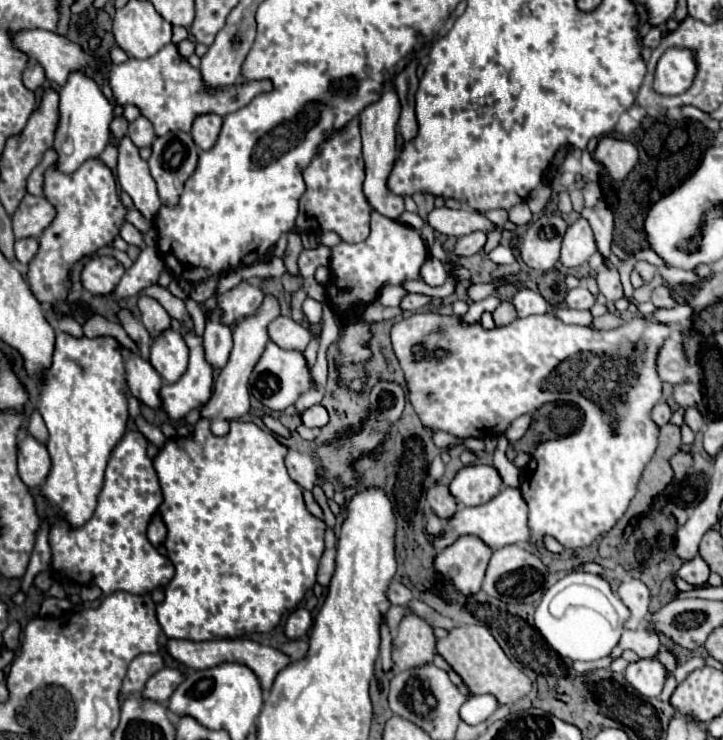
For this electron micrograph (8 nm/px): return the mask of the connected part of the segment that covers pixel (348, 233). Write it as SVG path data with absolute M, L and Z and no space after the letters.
M352 119L342 129L332 131L310 165L304 167L302 175L306 181L306 193L300 199L300 215L296 219L298 231L334 231L348 243L362 243L370 235L370 213L374 209L362 191L366 173L358 119Z

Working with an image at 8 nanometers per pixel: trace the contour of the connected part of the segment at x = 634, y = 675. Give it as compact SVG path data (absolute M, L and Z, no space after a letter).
M658 657L638 659L636 663L628 663L626 667L626 679L646 697L658 697L662 693L666 677L668 671Z

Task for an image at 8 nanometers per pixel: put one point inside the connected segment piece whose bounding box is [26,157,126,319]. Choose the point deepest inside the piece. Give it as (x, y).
(89, 213)

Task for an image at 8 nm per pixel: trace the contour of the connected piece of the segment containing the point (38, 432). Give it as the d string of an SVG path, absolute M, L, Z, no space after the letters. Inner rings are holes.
M38 409L32 411L30 417L28 417L28 433L34 435L34 437L38 437L38 441L42 441L42 443L48 441L48 429L46 429L44 419L42 419L42 415L38 413Z

